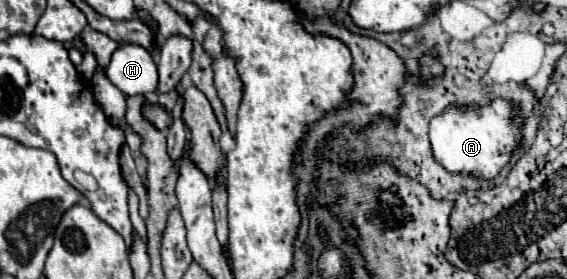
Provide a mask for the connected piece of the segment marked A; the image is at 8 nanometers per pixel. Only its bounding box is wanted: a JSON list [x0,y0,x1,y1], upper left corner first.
[428,98,520,180]

